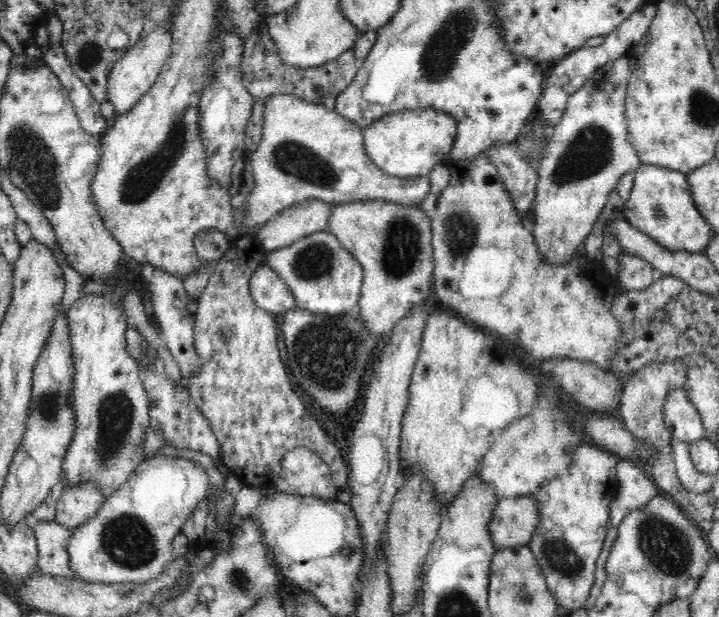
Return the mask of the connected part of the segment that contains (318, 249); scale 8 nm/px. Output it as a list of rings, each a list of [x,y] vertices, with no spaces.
[[[329,230],[314,232],[284,248],[269,251],[265,262],[288,285],[301,311],[312,315],[346,315],[358,305],[363,268]]]

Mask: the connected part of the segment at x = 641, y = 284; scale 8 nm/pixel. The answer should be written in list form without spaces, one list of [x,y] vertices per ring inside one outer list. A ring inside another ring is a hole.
[[[623,251],[618,256],[618,268],[616,277],[628,291],[650,288],[657,278],[655,268],[647,260]]]

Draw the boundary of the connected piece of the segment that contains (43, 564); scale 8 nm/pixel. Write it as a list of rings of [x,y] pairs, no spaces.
[[[33,514],[28,515],[25,520],[37,538],[38,569],[50,576],[75,577],[67,551],[73,529],[64,527],[55,520],[39,521]]]

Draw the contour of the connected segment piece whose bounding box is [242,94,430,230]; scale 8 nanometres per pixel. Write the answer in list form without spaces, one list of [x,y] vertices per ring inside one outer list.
[[[289,94],[270,95],[265,100],[263,112],[263,133],[258,148],[251,155],[254,188],[242,210],[242,223],[256,230],[275,217],[286,207],[308,199],[320,199],[328,204],[356,202],[356,200],[385,200],[394,204],[412,206],[430,194],[430,179],[426,176],[400,178],[380,170],[366,154],[363,128],[344,118],[335,110],[329,110],[321,103],[306,101]]]

